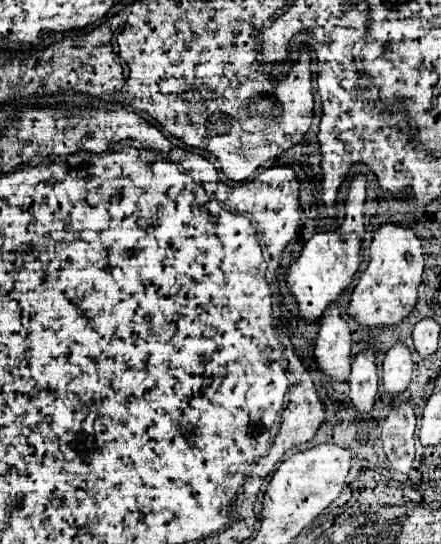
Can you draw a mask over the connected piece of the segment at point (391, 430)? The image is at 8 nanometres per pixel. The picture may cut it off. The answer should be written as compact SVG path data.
M399 405L399 409L393 409L389 417L381 425L381 443L383 451L387 455L387 461L395 471L407 473L411 469L411 461L415 459L415 415L411 413L411 405Z

